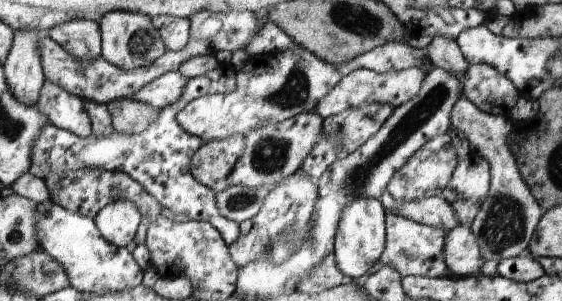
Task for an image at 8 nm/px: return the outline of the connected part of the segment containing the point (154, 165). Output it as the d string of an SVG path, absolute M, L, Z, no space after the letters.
M231 63L220 64L215 70L206 72L189 80L185 94L179 101L161 109L157 120L142 133L123 134L113 131L109 136L81 138L72 132L56 127L47 122L40 130L40 135L32 142L32 165L29 173L45 178L48 173L63 177L79 169L101 169L127 173L134 181L143 186L145 193L155 198L165 208L174 213L190 216L194 221L212 223L224 241L232 245L240 238L240 226L234 220L223 216L216 201L217 192L201 183L191 171L192 158L201 148L201 140L190 135L179 123L179 112L192 100L203 95L215 93L229 94L236 87L237 70Z

